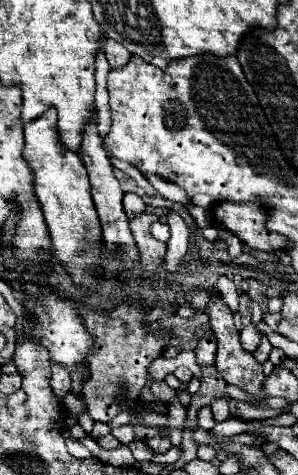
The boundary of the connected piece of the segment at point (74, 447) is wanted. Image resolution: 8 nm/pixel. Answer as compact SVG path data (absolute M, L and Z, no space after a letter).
M66 438L66 446L68 446L68 452L74 456L74 458L90 458L92 452L76 438Z

